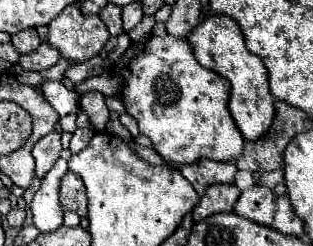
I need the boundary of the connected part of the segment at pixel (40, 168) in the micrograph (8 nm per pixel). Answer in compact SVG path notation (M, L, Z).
M57 131L45 135L43 139L39 139L39 143L33 147L33 157L35 157L35 175L39 179L45 177L45 173L55 165L55 161L59 159L61 153L61 135Z

